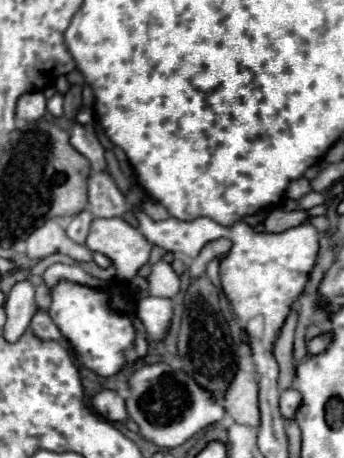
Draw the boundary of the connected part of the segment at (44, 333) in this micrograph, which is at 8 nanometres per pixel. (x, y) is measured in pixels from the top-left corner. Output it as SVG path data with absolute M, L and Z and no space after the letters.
M36 312L30 324L30 330L34 332L34 336L38 336L40 340L60 340L62 334L58 330L58 326L52 322L52 318L46 312Z

